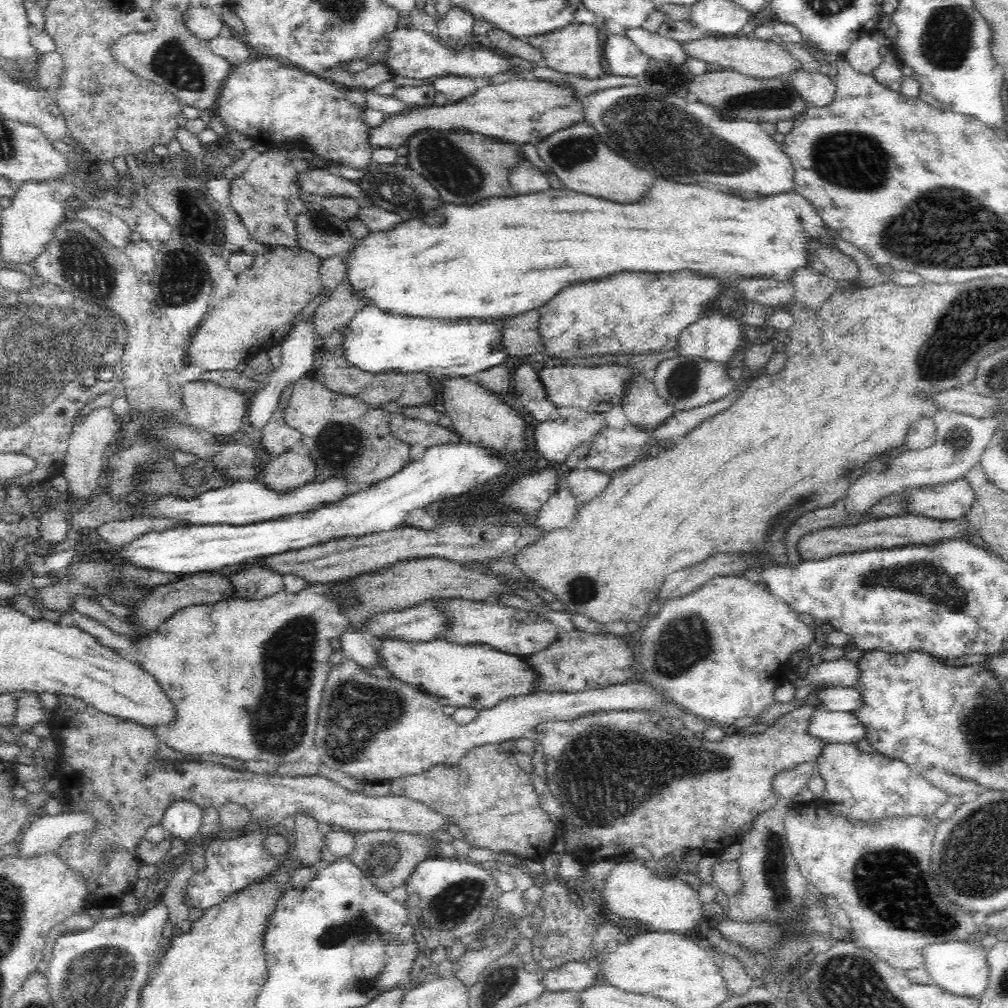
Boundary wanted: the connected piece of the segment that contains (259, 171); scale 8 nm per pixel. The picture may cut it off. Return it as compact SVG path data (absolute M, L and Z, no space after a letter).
M281 148L268 149L263 154L258 154L248 165L248 169L239 177L232 179L230 183L230 208L239 216L243 225L248 229L254 242L270 246L284 246L287 250L301 250L296 238L296 218L299 214L308 212L309 204L301 198L299 192L303 189L298 183L298 170L291 163L288 153Z

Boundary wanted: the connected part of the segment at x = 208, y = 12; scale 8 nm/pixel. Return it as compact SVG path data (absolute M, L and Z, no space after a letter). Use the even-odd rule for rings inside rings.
M195 3L186 10L184 23L194 37L206 42L215 40L225 25L218 9L202 7Z

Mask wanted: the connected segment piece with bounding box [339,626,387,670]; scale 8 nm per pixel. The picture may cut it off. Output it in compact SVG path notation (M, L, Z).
M348 626L344 628L342 637L339 639L343 658L353 660L360 666L360 669L374 670L374 668L387 668L386 661L378 658L378 649L366 641L361 632Z

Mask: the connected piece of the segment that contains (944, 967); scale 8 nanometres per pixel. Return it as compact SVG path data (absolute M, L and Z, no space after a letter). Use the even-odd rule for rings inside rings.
M952 940L924 945L919 954L921 954L923 970L940 988L956 996L979 998L982 996L981 992L986 988L989 977L985 951L986 949L980 942Z

